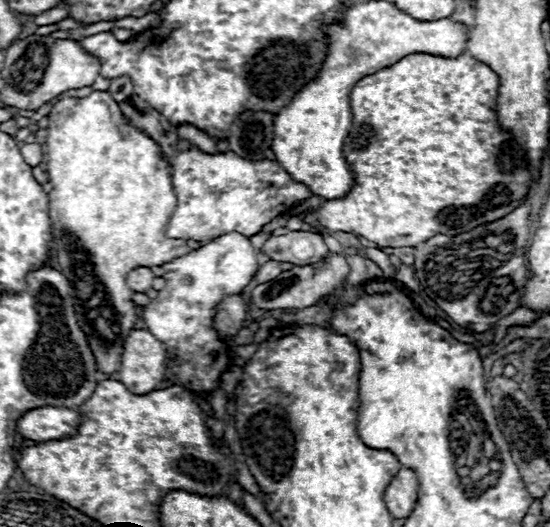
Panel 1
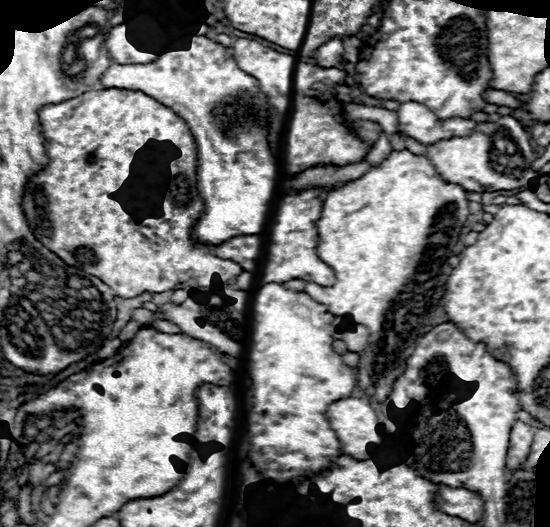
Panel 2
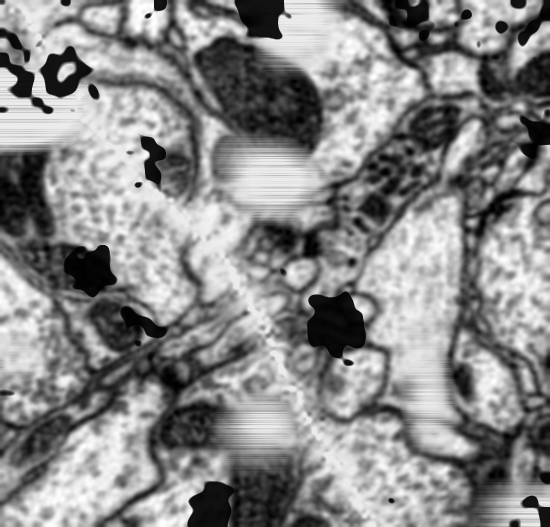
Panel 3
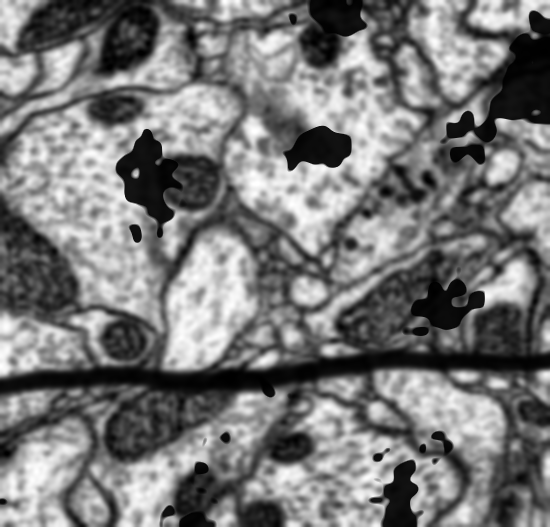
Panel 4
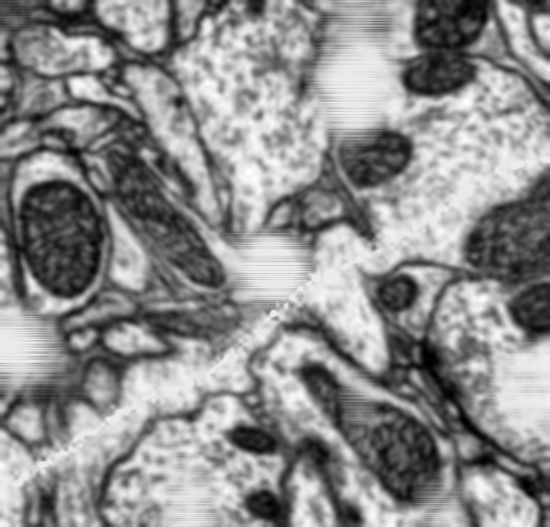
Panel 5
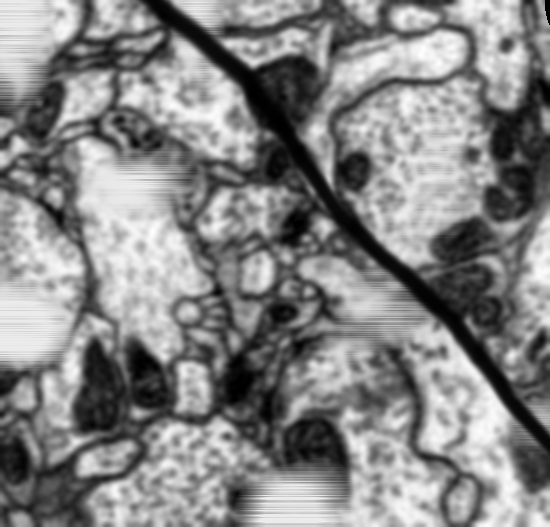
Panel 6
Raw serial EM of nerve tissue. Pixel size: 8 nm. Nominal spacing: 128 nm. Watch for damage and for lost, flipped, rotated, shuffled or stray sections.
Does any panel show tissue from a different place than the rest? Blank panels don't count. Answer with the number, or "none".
none

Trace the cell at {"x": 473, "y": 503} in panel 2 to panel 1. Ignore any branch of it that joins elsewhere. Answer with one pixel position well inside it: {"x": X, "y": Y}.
{"x": 41, "y": 425}

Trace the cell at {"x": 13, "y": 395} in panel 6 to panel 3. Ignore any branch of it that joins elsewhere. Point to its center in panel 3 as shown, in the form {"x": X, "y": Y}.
{"x": 527, "y": 380}

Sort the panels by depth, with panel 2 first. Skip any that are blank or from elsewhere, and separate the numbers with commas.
2, 1, 6, 3, 4, 5

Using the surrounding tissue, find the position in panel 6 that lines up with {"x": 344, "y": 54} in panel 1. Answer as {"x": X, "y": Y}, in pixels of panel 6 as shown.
{"x": 315, "y": 84}

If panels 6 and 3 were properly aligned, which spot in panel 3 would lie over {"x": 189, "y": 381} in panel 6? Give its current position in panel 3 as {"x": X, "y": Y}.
{"x": 374, "y": 376}

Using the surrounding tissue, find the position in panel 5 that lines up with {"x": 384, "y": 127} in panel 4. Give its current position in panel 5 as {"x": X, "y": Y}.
{"x": 197, "y": 74}

